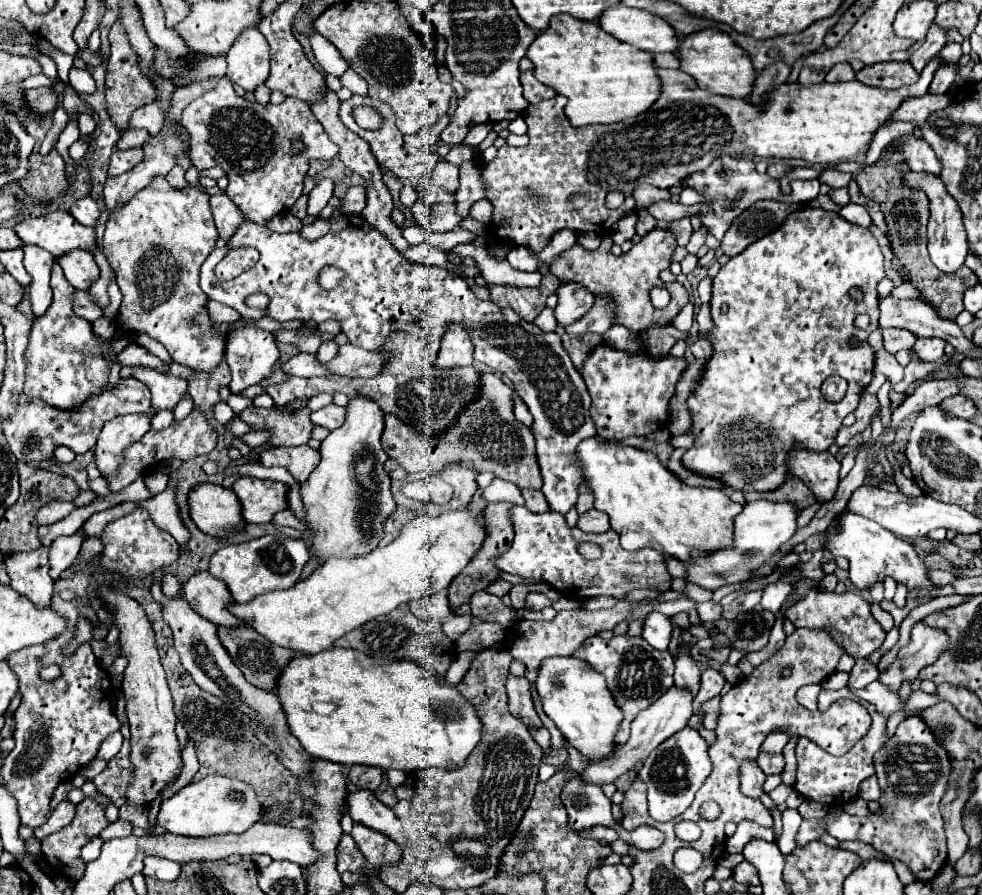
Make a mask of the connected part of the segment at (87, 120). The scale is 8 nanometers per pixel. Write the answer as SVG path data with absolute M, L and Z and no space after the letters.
M88 114L79 115L78 125L80 134L84 135L92 134L97 127L93 118Z

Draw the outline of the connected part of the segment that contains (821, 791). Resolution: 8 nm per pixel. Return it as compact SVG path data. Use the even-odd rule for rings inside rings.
M862 701L861 704L868 709L870 717L872 717L872 725L868 729L868 733L842 757L834 757L830 753L826 753L822 747L818 747L816 743L812 743L810 739L800 739L796 745L796 759L798 759L798 771L796 771L796 783L794 789L804 795L806 799L818 801L826 807L842 807L846 801L854 799L858 795L858 787L864 779L874 775L874 765L872 765L872 757L874 753L886 743L886 721L888 717L878 713L876 707L868 701Z

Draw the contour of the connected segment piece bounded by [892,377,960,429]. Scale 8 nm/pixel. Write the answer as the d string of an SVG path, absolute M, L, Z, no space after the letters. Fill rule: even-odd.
M950 377L950 379L942 379L942 381L928 381L928 383L922 383L914 395L910 395L900 407L894 409L892 413L892 423L894 423L894 429L900 425L902 419L906 419L908 415L912 413L918 413L922 407L926 405L940 405L944 399L952 397L952 395L958 395L958 383Z

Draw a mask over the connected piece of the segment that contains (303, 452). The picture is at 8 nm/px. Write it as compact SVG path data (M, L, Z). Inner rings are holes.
M308 445L271 447L261 454L259 462L265 467L284 467L298 483L304 483L320 461L320 453Z

